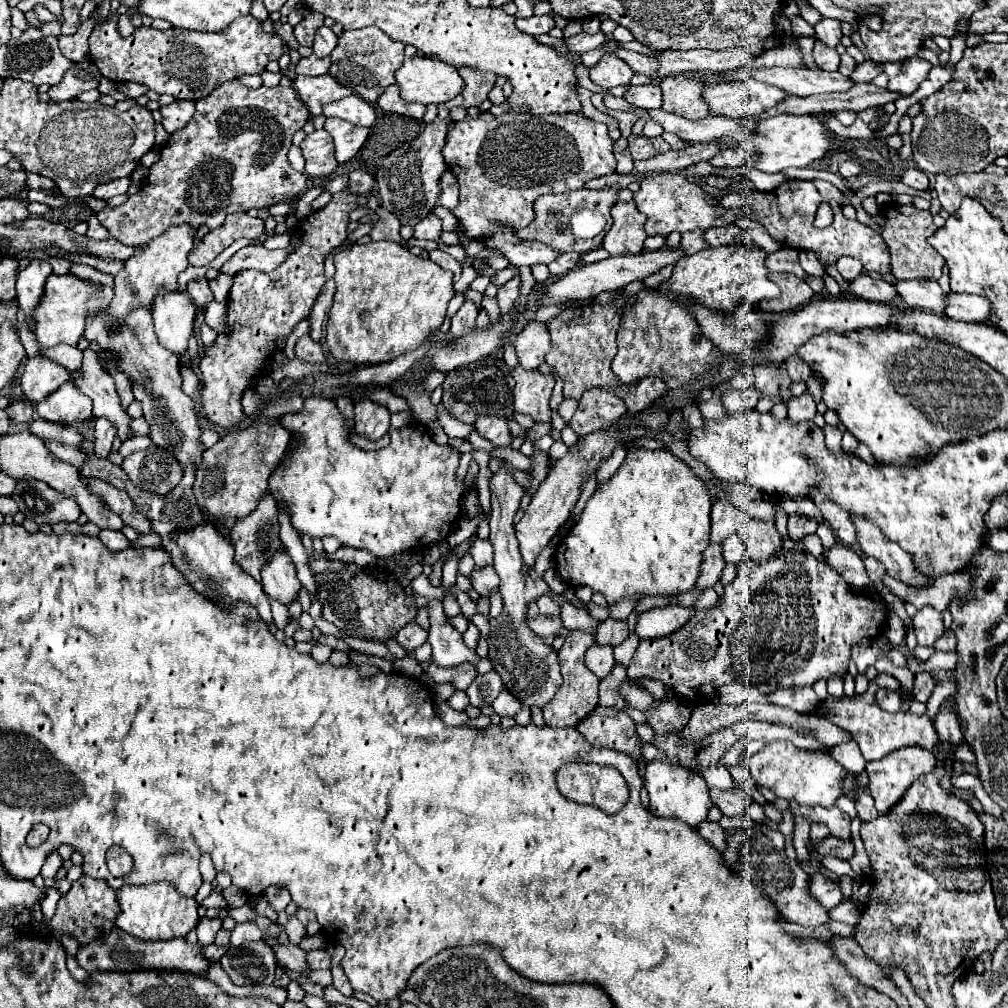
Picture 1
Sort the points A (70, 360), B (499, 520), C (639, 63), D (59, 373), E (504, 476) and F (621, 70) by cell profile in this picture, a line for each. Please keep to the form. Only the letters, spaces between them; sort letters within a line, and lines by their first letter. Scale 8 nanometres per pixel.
A
B E
C
D
F

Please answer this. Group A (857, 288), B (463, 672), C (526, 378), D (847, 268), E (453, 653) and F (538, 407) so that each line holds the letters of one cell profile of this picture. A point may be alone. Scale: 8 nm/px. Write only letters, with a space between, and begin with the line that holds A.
A
B
C F
D
E

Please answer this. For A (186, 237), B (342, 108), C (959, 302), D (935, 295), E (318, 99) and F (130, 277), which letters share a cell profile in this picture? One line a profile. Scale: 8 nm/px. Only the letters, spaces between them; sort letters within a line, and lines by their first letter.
A F
B
C
D
E

